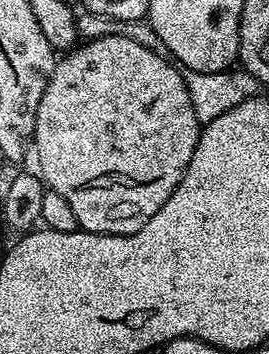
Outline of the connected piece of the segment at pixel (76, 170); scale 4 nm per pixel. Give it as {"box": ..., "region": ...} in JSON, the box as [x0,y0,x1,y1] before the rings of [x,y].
{"box":[32,36,203,236],"region":[[[104,36],[82,45],[58,59],[47,90],[39,98],[32,138],[37,144],[39,175],[48,191],[67,198],[71,210],[75,210],[78,229],[126,236],[140,230],[171,198],[187,162],[191,162],[191,154],[195,154],[203,125],[195,118],[182,69],[162,53],[122,36]]]}

